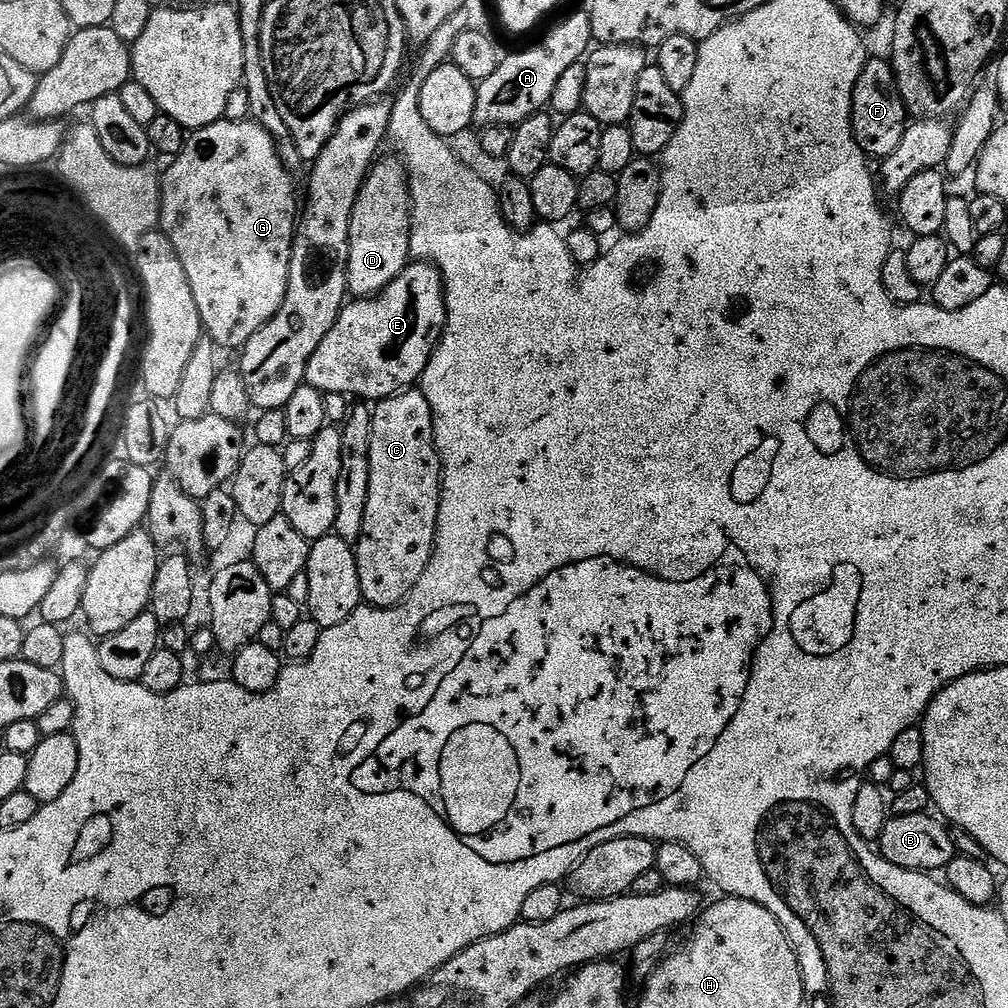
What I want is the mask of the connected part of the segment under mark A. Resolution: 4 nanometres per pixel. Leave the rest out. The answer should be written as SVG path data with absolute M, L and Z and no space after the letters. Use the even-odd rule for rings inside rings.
M580 10L566 17L557 28L550 29L540 48L528 48L513 56L505 55L498 70L494 70L490 78L479 81L475 123L480 126L515 126L535 112L545 111L551 105L558 78L562 78L570 66L581 63L589 55L593 44L590 18L587 11Z

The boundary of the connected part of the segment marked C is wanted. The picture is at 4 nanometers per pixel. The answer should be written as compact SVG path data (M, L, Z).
M419 387L388 396L372 408L370 434L370 498L366 498L366 522L356 541L360 595L373 608L395 608L418 586L436 547L436 523L440 509L442 469L434 438L430 402Z

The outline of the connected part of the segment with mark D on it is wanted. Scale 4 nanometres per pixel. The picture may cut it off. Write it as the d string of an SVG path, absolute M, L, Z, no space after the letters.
M399 159L373 163L364 185L360 188L354 202L350 218L350 254L348 255L348 290L353 297L367 298L377 296L384 287L410 262L410 234L412 233L412 192L408 189L408 170Z

